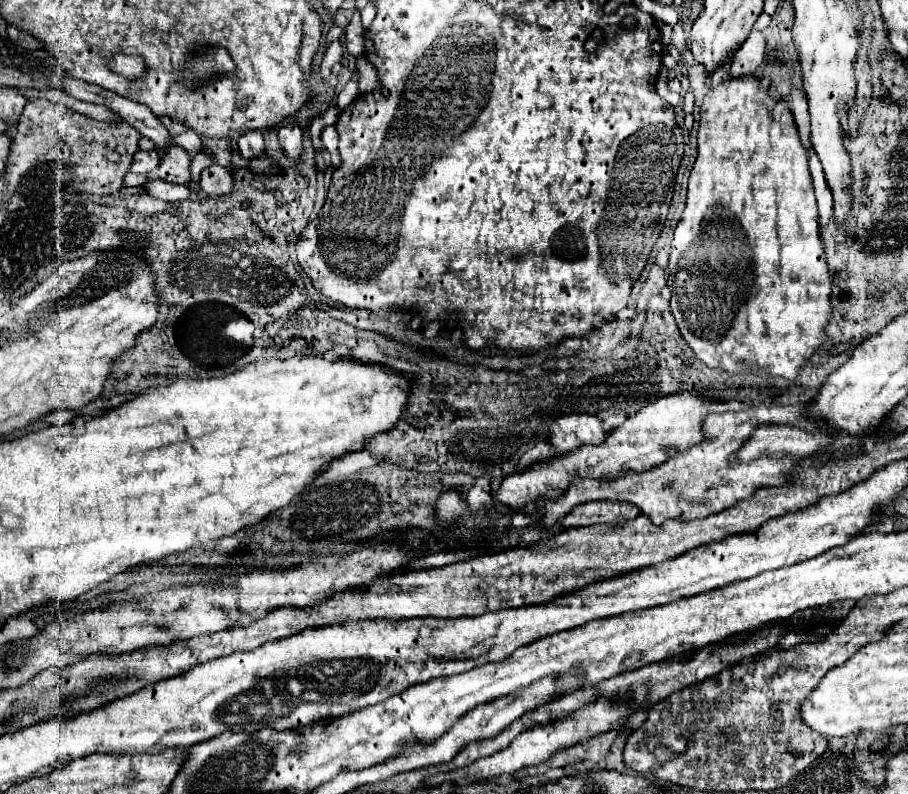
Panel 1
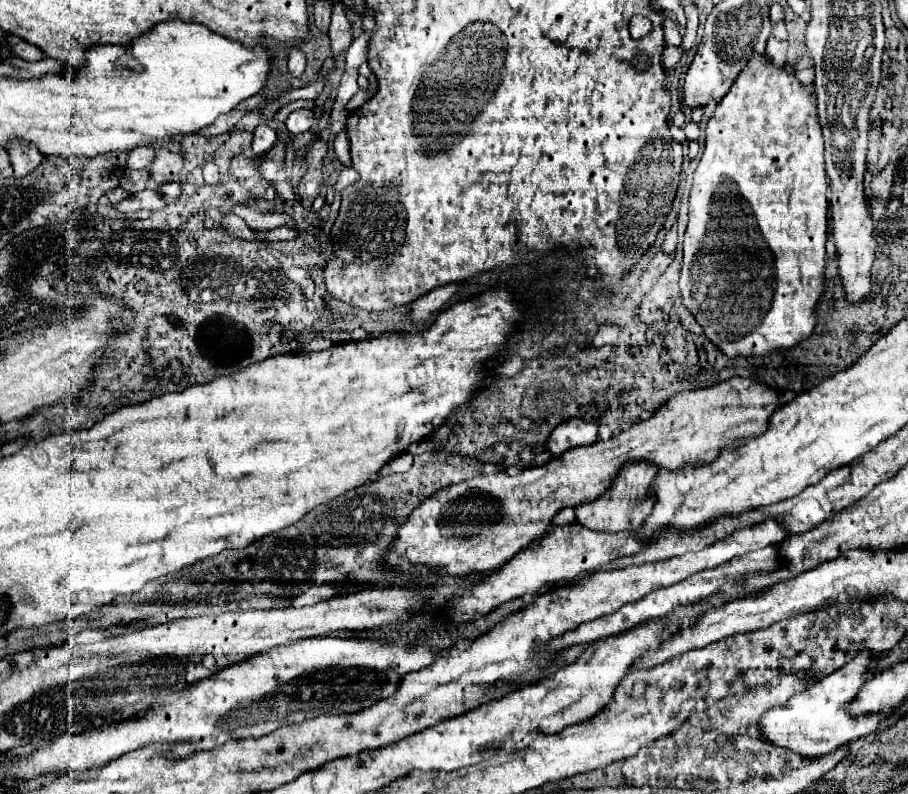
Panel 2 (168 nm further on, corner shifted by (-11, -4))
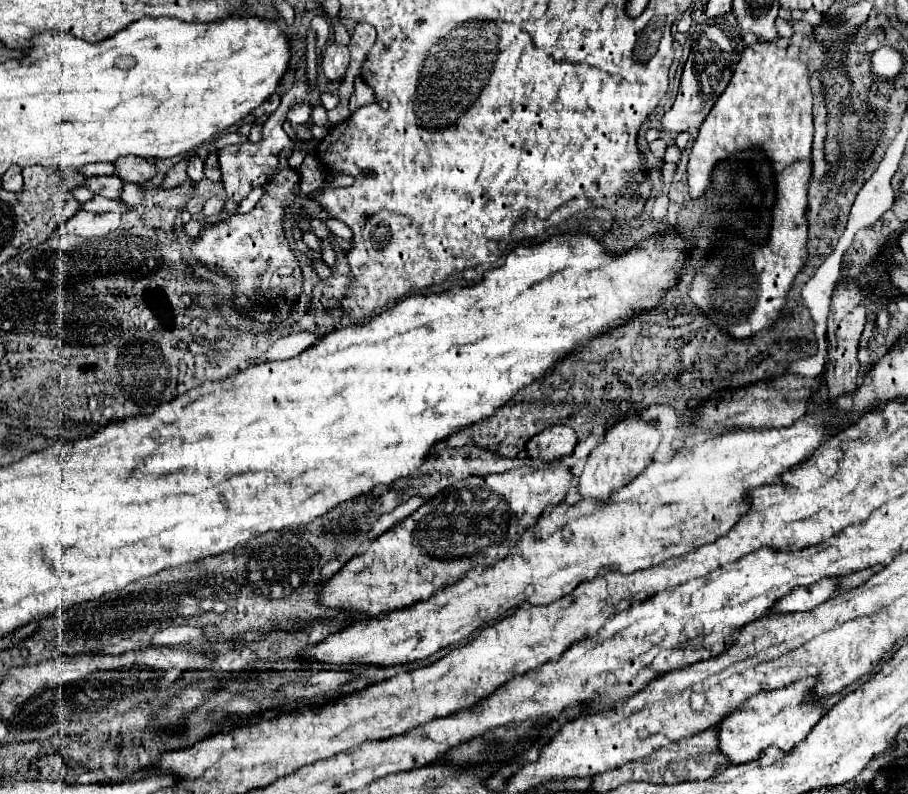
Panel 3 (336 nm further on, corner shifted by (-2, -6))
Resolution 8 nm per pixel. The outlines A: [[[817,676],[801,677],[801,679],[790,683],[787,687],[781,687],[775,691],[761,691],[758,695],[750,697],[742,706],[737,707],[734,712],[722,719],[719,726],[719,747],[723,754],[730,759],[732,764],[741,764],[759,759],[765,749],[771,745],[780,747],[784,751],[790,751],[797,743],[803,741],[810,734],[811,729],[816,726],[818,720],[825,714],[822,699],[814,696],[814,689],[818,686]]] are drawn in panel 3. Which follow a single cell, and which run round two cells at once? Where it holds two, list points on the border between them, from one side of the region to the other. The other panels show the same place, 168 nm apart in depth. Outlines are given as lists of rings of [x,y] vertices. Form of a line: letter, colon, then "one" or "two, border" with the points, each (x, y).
A: one

